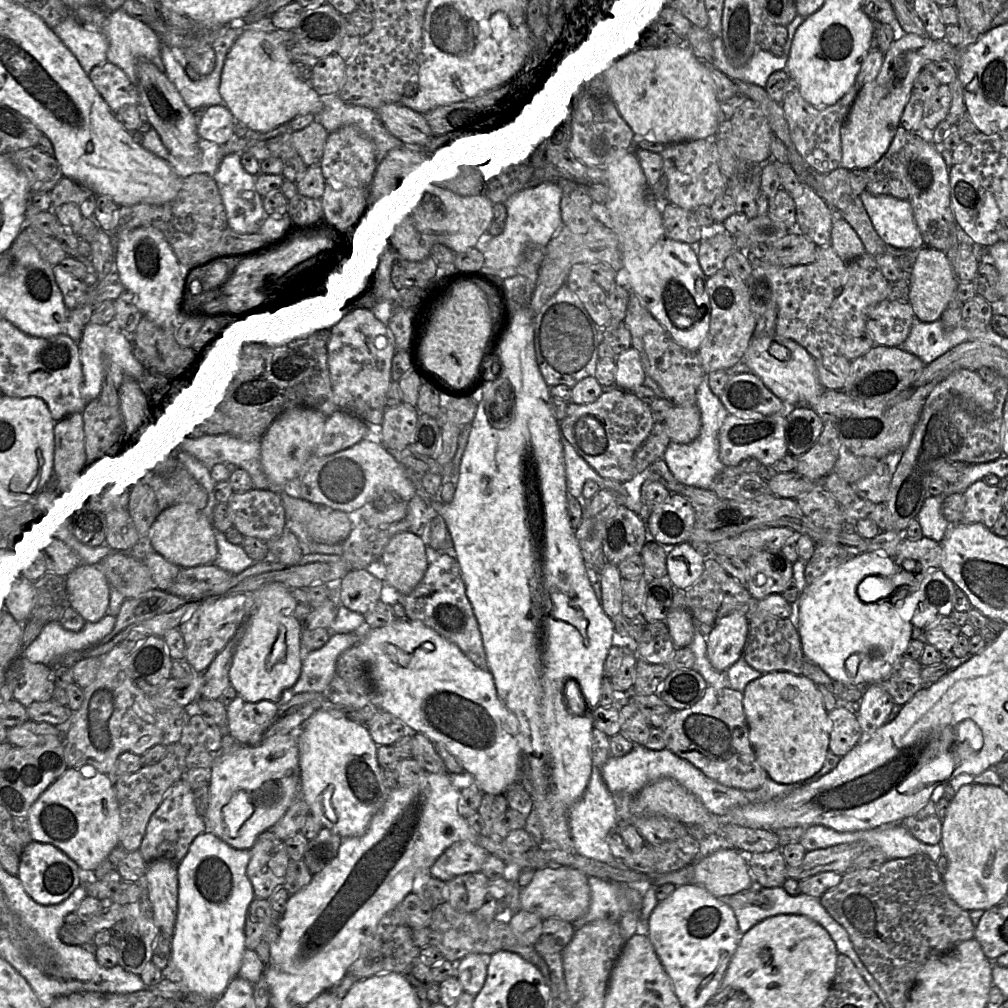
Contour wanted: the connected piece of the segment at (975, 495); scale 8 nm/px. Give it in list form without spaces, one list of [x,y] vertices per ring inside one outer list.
[[[979,480],[963,493],[965,509],[961,523],[981,523],[992,528],[1004,512],[1003,491],[999,486],[989,486]]]

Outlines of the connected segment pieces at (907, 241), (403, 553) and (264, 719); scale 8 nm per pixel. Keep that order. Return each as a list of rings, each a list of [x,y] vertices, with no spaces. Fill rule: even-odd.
[[[866,190],[860,198],[875,231],[887,245],[915,250],[924,246],[908,200],[874,195]]]
[[[409,530],[396,533],[381,554],[384,584],[404,595],[415,589],[428,565],[425,543],[420,536]]]
[[[238,695],[227,706],[228,732],[244,745],[257,745],[265,738],[279,707],[269,700],[248,702]]]

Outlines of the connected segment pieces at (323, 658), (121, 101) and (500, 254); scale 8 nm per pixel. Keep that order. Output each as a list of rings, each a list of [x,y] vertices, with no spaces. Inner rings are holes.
[[[364,622],[363,626],[354,632],[331,633],[323,647],[306,653],[302,661],[300,677],[292,688],[284,692],[282,703],[302,692],[324,693],[336,675],[338,657],[348,648],[355,646],[369,629],[372,628],[368,628]]]
[[[106,61],[94,67],[88,77],[113,113],[116,114],[126,105],[139,104],[137,86],[115,64]]]
[[[546,181],[534,187],[524,188],[508,197],[504,202],[507,216],[503,231],[496,236],[491,236],[485,232],[475,245],[484,255],[483,267],[517,269],[523,246],[526,243],[532,242],[540,247],[546,247],[562,226],[560,203],[564,193],[564,187],[560,184]]]

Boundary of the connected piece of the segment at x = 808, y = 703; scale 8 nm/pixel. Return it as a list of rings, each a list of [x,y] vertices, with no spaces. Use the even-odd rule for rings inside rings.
[[[784,671],[764,673],[746,685],[743,708],[757,760],[769,778],[783,784],[797,783],[822,768],[829,751],[832,723],[813,681]]]

